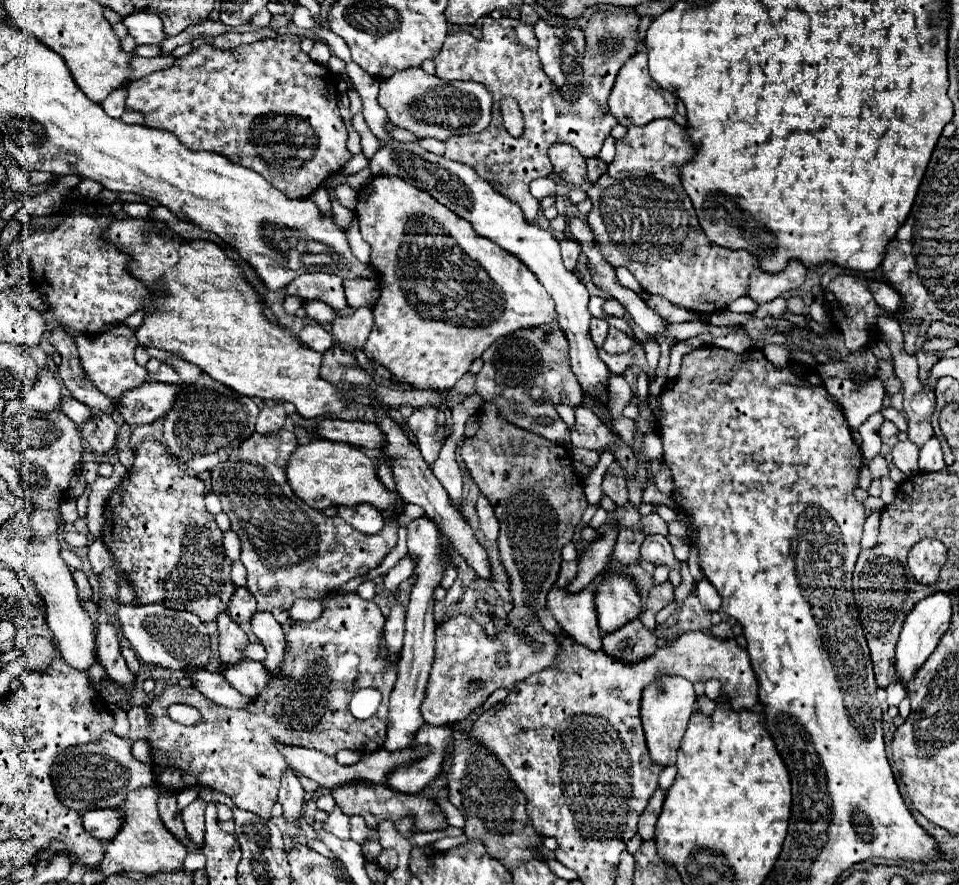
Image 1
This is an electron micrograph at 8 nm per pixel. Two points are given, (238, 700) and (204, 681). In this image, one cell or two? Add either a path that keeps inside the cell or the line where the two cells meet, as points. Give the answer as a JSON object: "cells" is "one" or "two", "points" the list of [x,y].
{"cells":"one","points":[[236,700]]}

